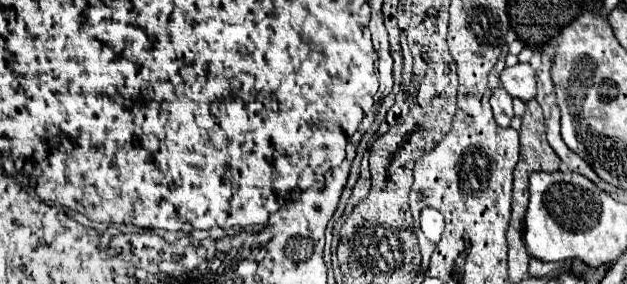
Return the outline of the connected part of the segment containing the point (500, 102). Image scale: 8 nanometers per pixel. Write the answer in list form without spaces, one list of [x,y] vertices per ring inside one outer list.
[[[496,88],[496,92],[490,96],[490,106],[498,126],[508,128],[514,116],[514,110],[512,110],[512,98],[508,96],[508,92],[504,92],[504,88]]]

